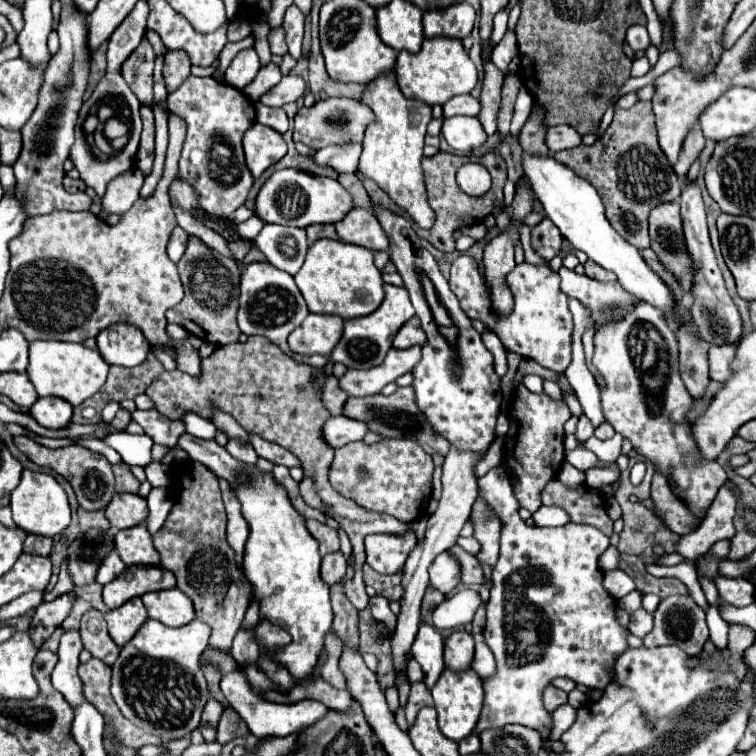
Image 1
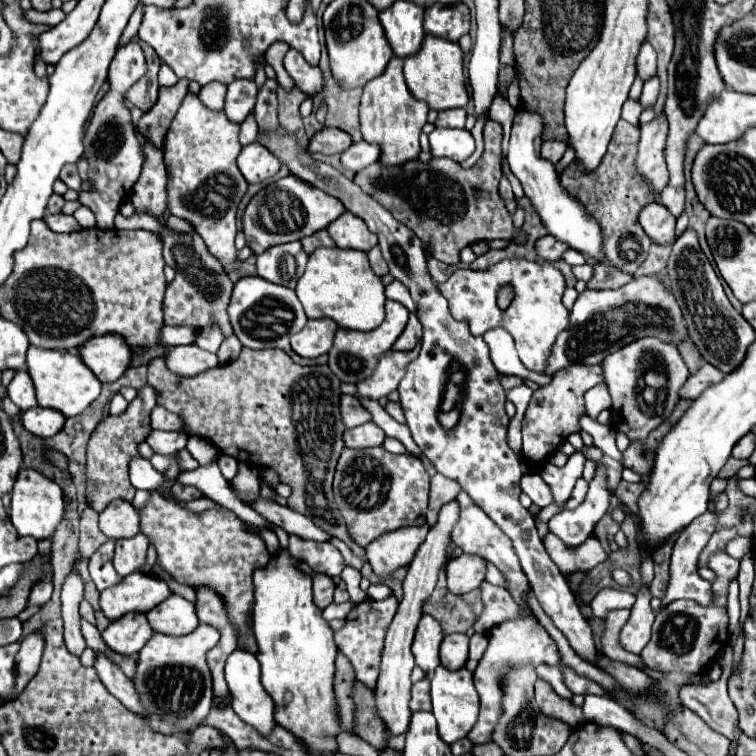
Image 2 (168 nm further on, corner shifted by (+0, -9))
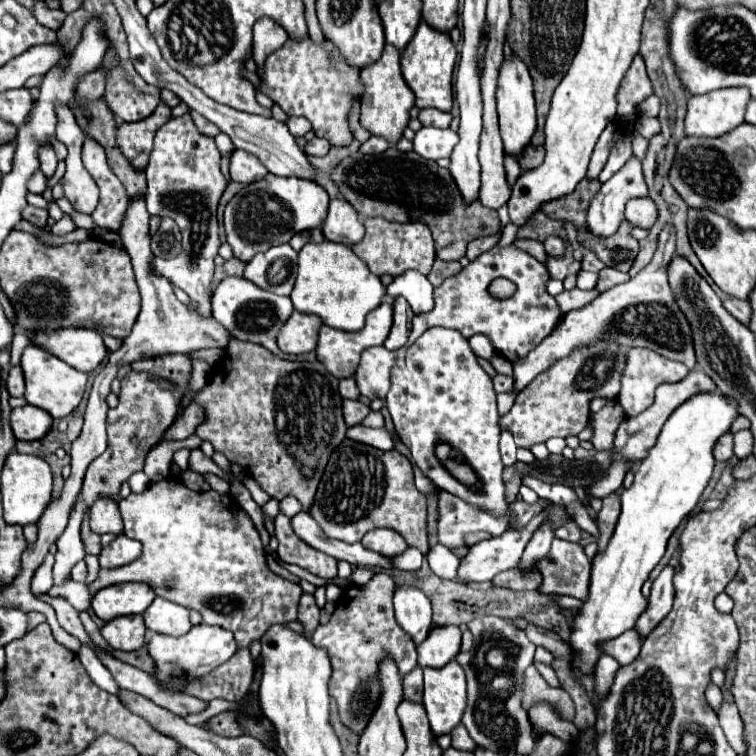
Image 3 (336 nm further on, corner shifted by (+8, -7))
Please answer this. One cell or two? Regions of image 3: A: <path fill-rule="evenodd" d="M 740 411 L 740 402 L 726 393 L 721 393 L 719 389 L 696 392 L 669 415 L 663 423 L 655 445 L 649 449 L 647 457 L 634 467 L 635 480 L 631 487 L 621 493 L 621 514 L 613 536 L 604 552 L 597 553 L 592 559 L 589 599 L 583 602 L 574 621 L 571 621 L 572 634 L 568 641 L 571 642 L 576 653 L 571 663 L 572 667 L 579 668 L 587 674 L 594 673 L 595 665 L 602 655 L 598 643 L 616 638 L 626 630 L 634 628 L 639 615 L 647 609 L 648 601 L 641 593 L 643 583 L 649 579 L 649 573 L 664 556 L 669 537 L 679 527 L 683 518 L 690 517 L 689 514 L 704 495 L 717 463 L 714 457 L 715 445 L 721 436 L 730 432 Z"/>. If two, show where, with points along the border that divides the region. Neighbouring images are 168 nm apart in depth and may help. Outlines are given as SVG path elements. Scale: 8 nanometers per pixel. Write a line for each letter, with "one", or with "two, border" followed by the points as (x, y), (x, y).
A: one

